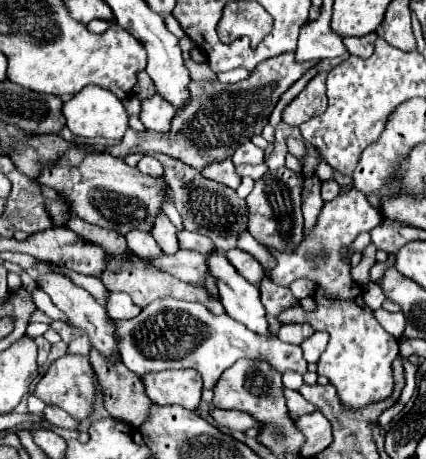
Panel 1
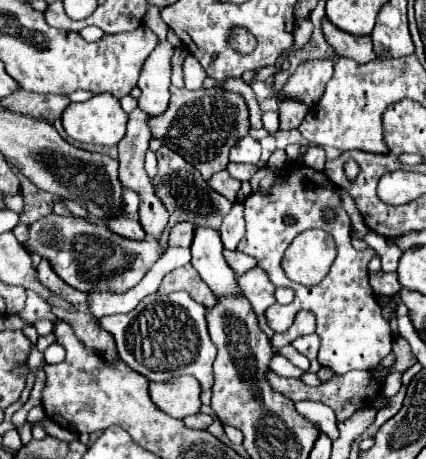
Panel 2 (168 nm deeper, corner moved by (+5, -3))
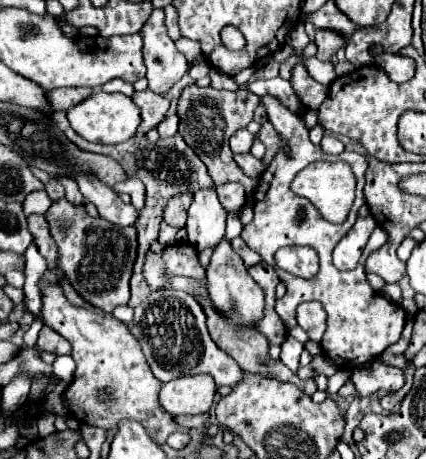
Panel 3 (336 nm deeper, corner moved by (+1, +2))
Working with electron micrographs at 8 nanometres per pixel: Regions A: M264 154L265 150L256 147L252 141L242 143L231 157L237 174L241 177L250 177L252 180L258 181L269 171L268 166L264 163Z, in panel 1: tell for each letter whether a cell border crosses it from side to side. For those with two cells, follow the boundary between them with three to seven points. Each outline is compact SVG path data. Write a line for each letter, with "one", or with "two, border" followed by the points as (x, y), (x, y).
A: two, border (263, 163), (239, 164), (235, 166)

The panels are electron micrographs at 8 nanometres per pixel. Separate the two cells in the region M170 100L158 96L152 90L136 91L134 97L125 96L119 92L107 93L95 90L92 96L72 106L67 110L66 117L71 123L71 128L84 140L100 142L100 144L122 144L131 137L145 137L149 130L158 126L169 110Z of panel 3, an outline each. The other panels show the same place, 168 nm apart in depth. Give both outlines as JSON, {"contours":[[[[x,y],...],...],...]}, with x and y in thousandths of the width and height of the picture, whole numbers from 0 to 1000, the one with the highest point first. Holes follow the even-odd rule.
{"contours":[[[[357,196],[319,198],[315,227],[329,242],[331,266],[317,285],[315,298],[340,298],[350,283],[371,275],[387,257],[397,240],[399,218],[385,209],[371,209]]],[[[223,196],[216,209],[169,231],[155,246],[167,279],[185,296],[195,296],[197,305],[209,309],[235,309],[249,316],[286,314],[308,303],[331,266],[329,242],[315,227],[315,216],[279,200],[251,203]]]]}

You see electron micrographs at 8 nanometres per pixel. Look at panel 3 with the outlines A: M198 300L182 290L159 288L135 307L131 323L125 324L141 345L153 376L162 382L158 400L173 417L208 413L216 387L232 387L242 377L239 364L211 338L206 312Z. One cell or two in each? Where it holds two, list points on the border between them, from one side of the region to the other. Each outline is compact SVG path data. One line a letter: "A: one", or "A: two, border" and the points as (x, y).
A: two, border (162, 383), (179, 375), (208, 373), (213, 378), (216, 386)

